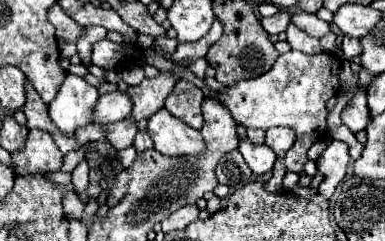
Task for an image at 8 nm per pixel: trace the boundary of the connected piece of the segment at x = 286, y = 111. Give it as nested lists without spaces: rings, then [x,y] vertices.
[[[288,51],[276,59],[274,67],[268,73],[228,87],[222,95],[218,95],[218,101],[222,101],[230,109],[236,123],[248,129],[294,129],[296,141],[286,153],[284,163],[288,171],[302,171],[304,163],[308,161],[306,153],[310,145],[314,143],[318,133],[326,131],[326,101],[338,91],[338,73],[340,59],[332,53],[318,53],[310,57],[298,51]]]

